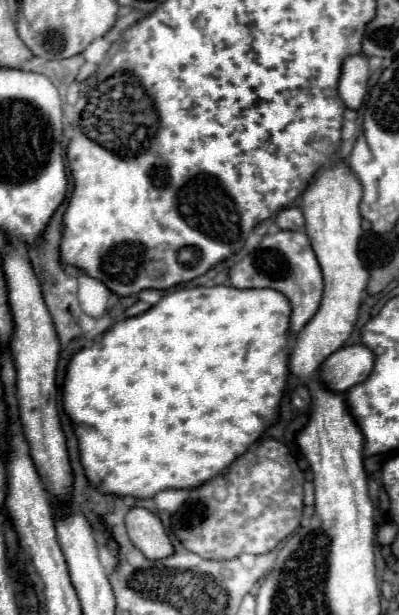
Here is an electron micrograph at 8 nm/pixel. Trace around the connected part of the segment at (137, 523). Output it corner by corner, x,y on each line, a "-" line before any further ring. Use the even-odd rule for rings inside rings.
134,506
126,514
126,530
132,544
148,560
160,560
174,554
174,544
158,514

